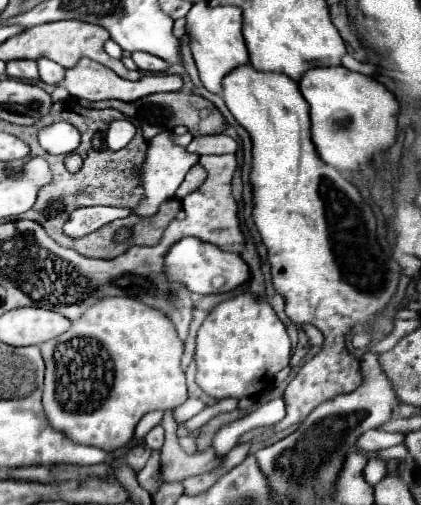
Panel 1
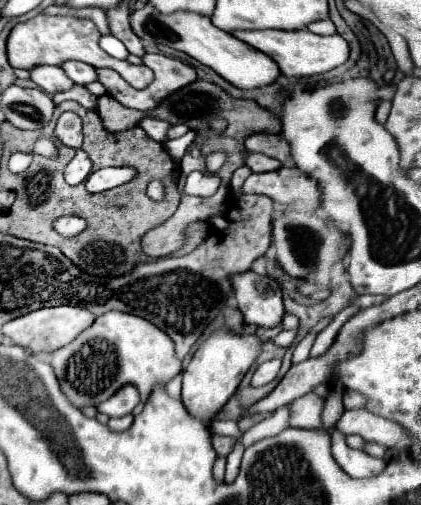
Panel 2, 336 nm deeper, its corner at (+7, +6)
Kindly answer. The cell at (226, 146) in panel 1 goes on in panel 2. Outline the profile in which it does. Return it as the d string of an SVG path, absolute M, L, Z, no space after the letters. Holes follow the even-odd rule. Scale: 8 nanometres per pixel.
M251 152L251 154L247 156L247 162L245 162L245 164L247 164L253 172L273 172L273 170L277 170L277 168L283 166L279 160L269 158L269 156L265 156L265 154L255 154L255 152Z

